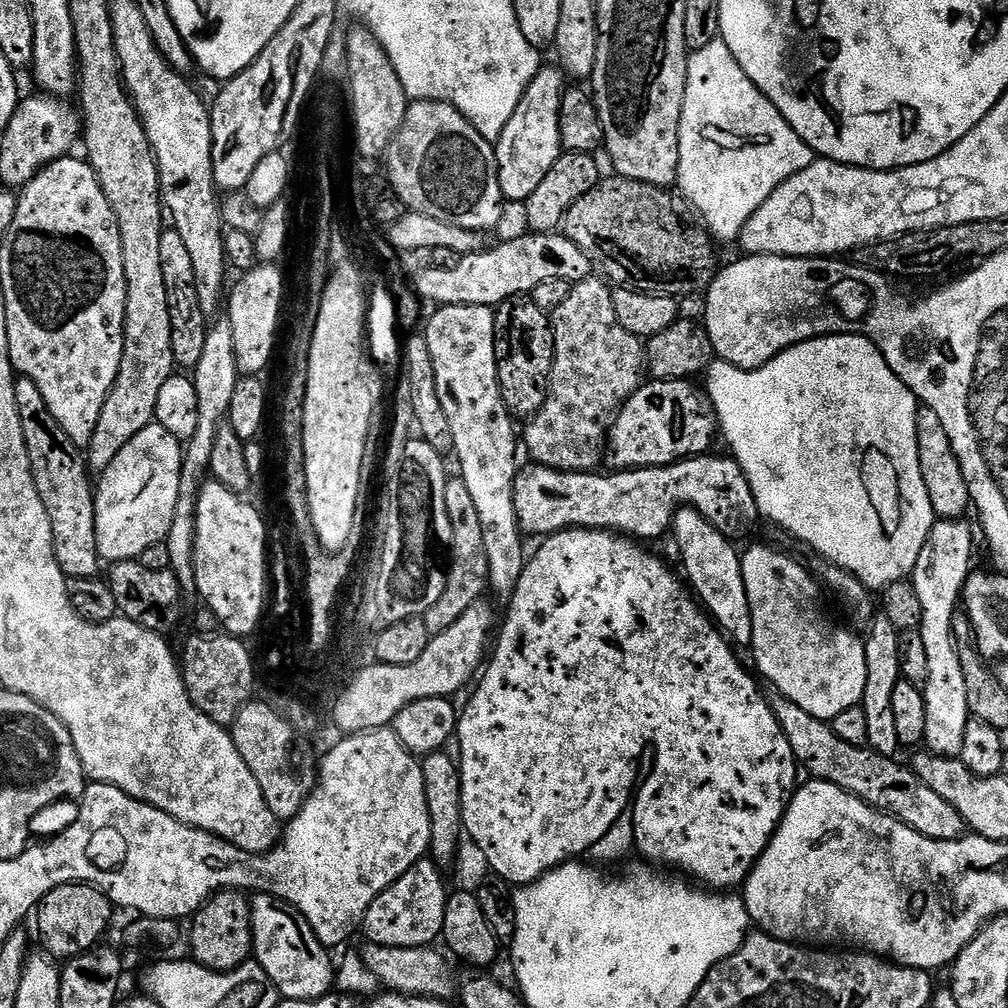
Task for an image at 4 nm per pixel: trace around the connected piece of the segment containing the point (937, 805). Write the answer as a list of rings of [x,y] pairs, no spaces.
[[[774,687],[767,689],[766,699],[768,705],[772,707],[772,713],[782,734],[786,734],[786,742],[790,742],[790,750],[794,750],[797,765],[803,771],[805,768],[809,772],[807,774],[809,777],[825,780],[850,794],[854,794],[859,800],[865,800],[870,807],[884,812],[887,816],[894,817],[895,820],[900,820],[906,826],[918,830],[918,834],[922,834],[926,838],[958,840],[965,835],[966,825],[962,814],[958,814],[958,810],[954,810],[954,806],[950,806],[950,802],[946,802],[946,798],[934,794],[934,790],[930,790],[930,786],[926,786],[926,782],[918,779],[911,767],[904,765],[903,768],[898,762],[899,759],[873,752],[867,746],[859,748],[858,746],[850,746],[850,742],[842,742],[842,738],[838,738],[838,734],[834,734],[831,723],[815,720],[813,716],[806,714],[806,710],[802,710],[802,706],[790,702],[790,698],[786,698],[786,694],[782,694]]]

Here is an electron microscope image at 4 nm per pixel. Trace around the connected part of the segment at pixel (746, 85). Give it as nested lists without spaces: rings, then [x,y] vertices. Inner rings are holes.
[[[719,38],[695,49],[688,58],[686,98],[680,119],[679,195],[698,213],[717,241],[735,241],[746,222],[794,174],[814,159],[811,146],[778,114],[778,106],[746,78],[742,66]],[[722,126],[728,132],[728,156],[704,154],[704,128]]]

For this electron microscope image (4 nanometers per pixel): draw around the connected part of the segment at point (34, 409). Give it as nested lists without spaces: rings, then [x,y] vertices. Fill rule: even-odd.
[[[17,379],[18,418],[22,418],[22,434],[30,454],[30,466],[50,518],[54,550],[58,566],[68,578],[96,576],[102,567],[100,551],[96,549],[96,494],[94,480],[88,470],[85,453],[72,441],[70,434],[58,426],[54,414],[46,406],[46,398],[32,380]],[[92,479],[92,480],[91,480]]]

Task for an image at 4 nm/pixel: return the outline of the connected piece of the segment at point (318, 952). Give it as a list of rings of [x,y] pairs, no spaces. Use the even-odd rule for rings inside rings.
[[[256,894],[251,897],[252,905],[252,947],[254,949],[255,963],[266,970],[266,974],[274,982],[281,997],[285,1000],[319,1000],[329,995],[334,988],[334,960],[330,957],[329,949],[314,934],[310,922],[294,906],[290,906],[285,900],[279,900],[277,896]]]

